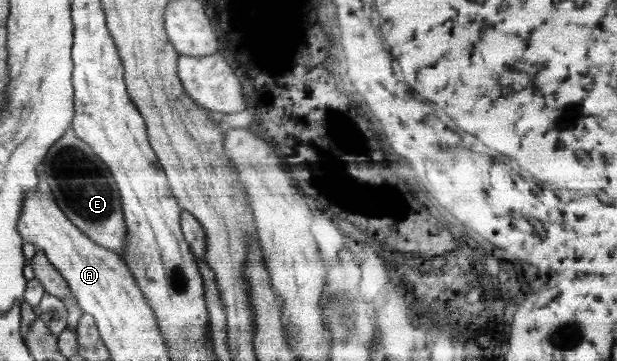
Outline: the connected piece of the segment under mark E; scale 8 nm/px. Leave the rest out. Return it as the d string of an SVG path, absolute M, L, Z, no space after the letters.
M68 128L44 157L46 182L60 211L72 224L86 233L96 244L119 255L124 254L127 228L122 214L120 193L110 169L92 150L84 140L75 136L72 128Z

